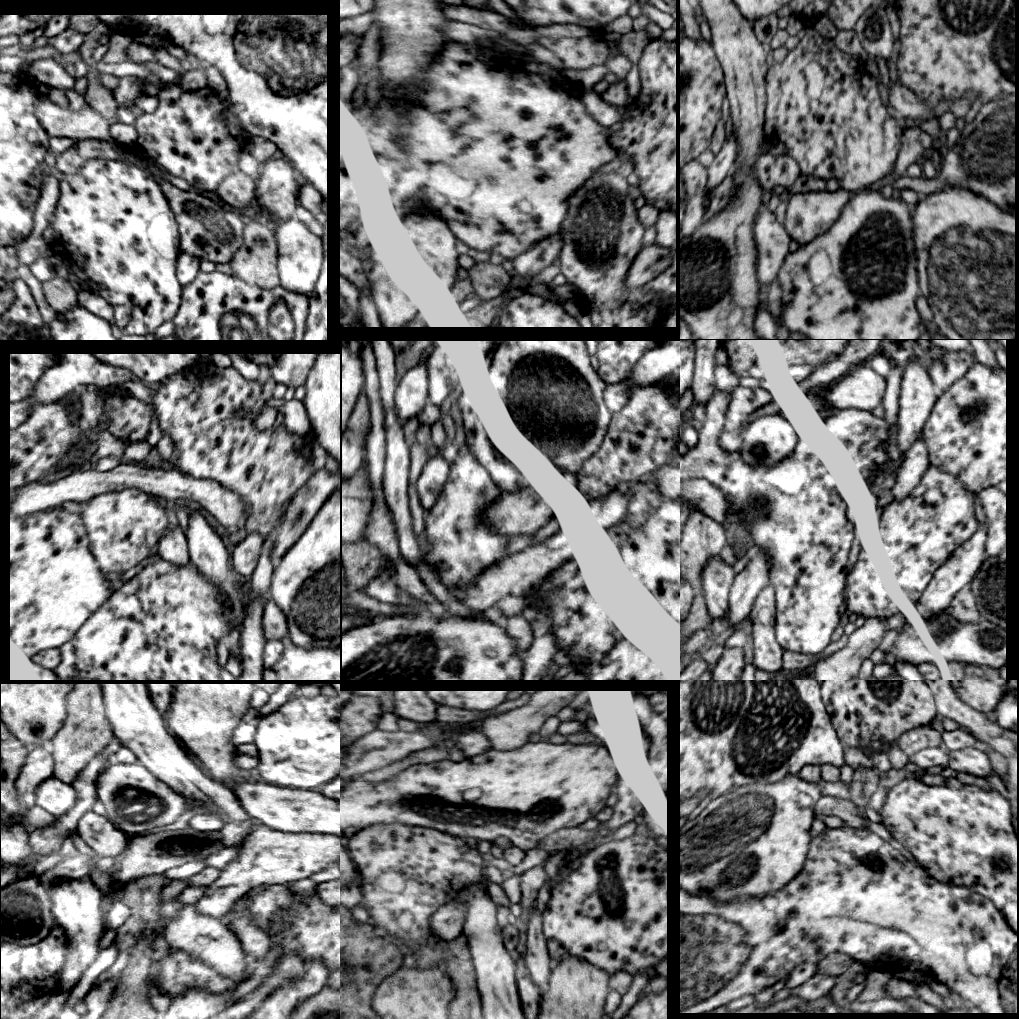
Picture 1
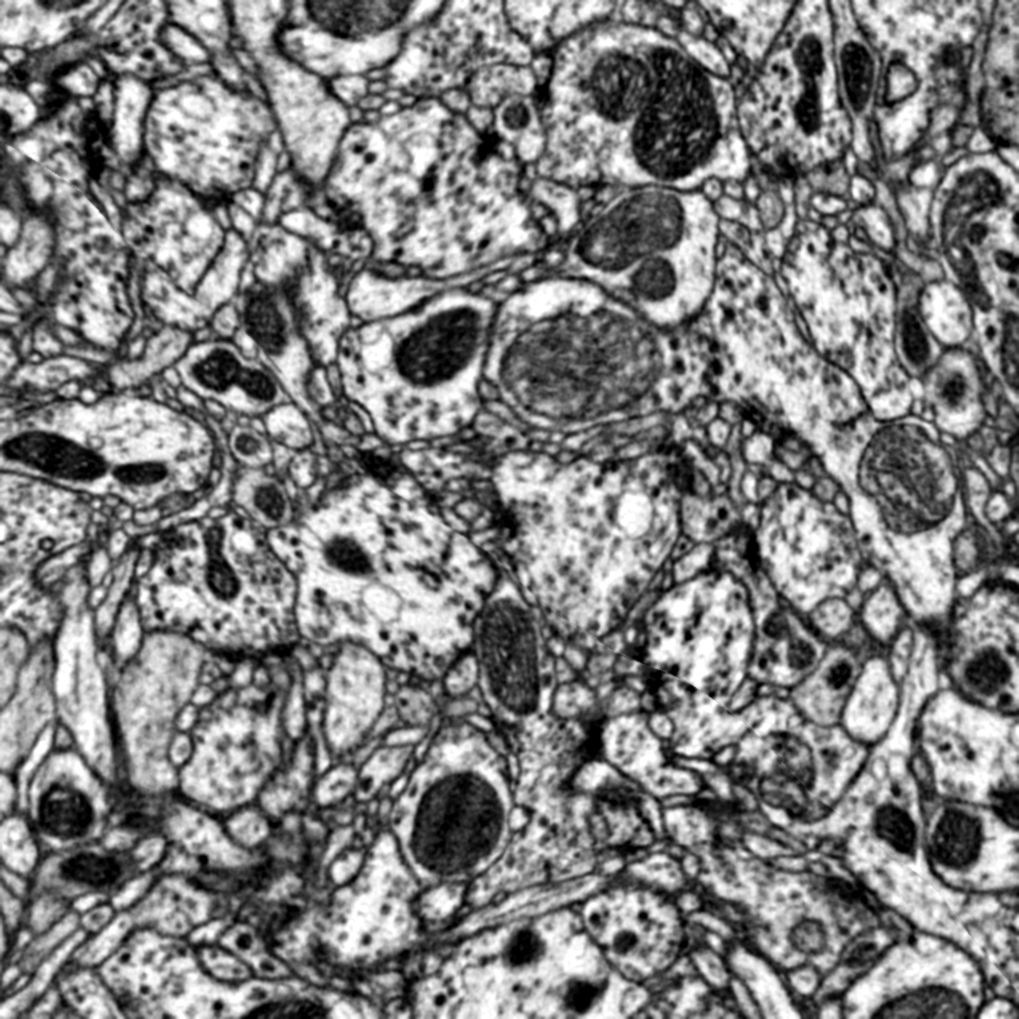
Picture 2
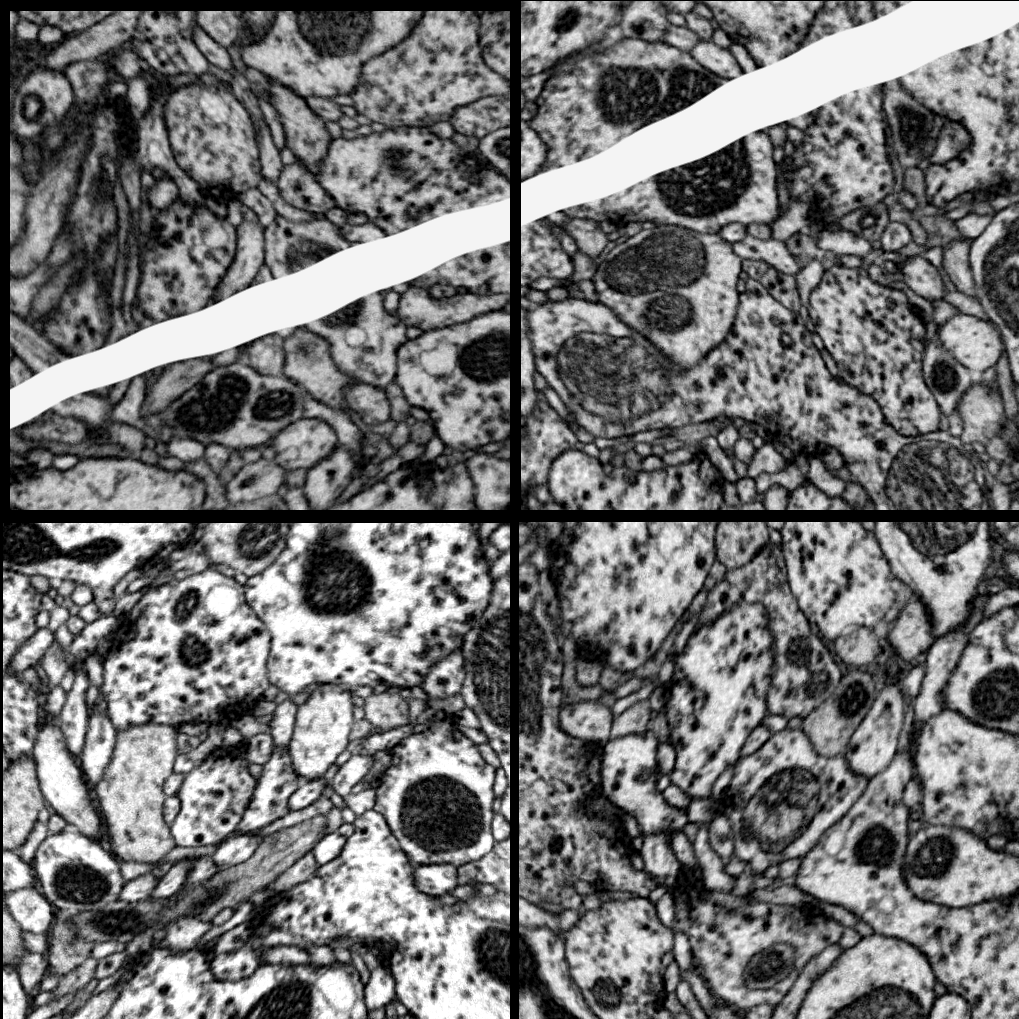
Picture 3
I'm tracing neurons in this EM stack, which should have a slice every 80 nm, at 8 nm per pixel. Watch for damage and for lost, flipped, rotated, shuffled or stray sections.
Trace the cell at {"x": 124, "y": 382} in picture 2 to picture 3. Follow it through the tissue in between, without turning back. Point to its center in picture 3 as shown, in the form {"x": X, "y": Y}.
{"x": 180, "y": 378}

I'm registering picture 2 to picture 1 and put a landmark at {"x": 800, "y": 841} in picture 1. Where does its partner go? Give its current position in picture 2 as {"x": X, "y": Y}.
{"x": 709, "y": 259}

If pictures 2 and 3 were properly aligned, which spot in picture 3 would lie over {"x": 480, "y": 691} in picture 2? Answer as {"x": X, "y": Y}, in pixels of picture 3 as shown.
{"x": 466, "y": 702}

